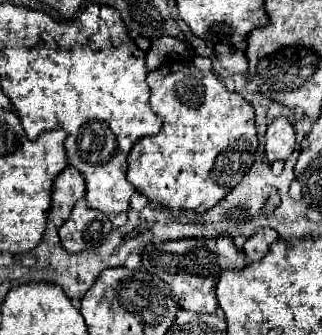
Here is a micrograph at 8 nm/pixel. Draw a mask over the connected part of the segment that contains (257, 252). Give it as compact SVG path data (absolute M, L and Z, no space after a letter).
M261 228L259 232L255 232L255 236L251 236L243 246L247 262L261 260L275 240L279 240L279 234L273 228Z

